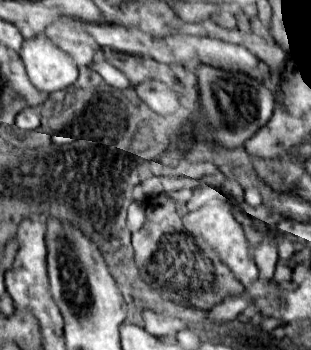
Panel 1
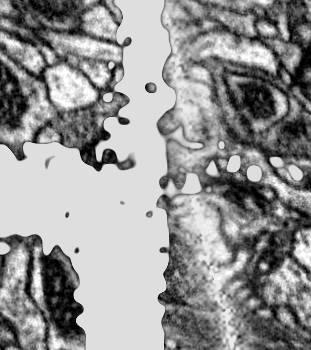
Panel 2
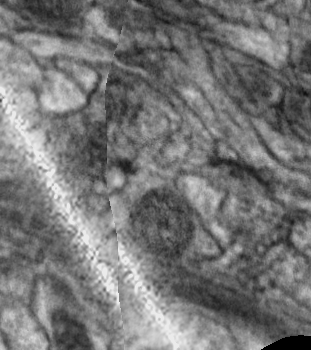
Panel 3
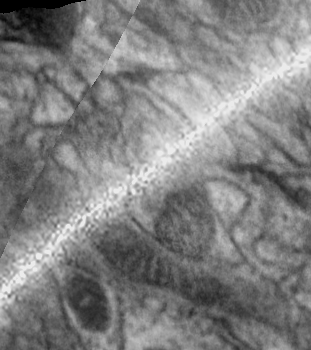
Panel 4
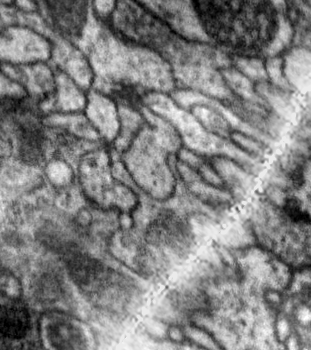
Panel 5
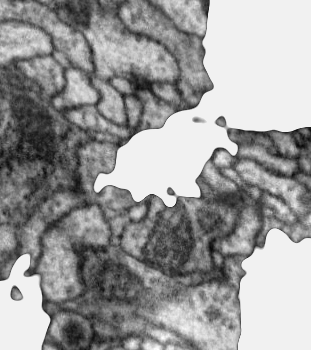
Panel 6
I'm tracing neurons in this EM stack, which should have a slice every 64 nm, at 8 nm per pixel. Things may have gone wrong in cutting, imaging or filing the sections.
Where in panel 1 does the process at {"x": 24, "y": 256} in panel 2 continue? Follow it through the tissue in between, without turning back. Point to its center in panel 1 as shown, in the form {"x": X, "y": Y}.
{"x": 27, "y": 281}

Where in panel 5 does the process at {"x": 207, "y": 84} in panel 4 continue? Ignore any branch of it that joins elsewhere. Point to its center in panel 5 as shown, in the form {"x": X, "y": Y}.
{"x": 210, "y": 118}

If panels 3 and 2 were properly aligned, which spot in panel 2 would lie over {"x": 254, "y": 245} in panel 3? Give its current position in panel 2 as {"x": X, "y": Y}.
{"x": 256, "y": 262}

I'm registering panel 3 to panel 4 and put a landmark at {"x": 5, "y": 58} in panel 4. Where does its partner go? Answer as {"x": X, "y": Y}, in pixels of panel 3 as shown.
{"x": 14, "y": 48}

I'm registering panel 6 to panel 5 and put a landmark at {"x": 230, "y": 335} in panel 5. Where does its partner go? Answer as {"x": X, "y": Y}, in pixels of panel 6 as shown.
{"x": 223, "y": 344}

